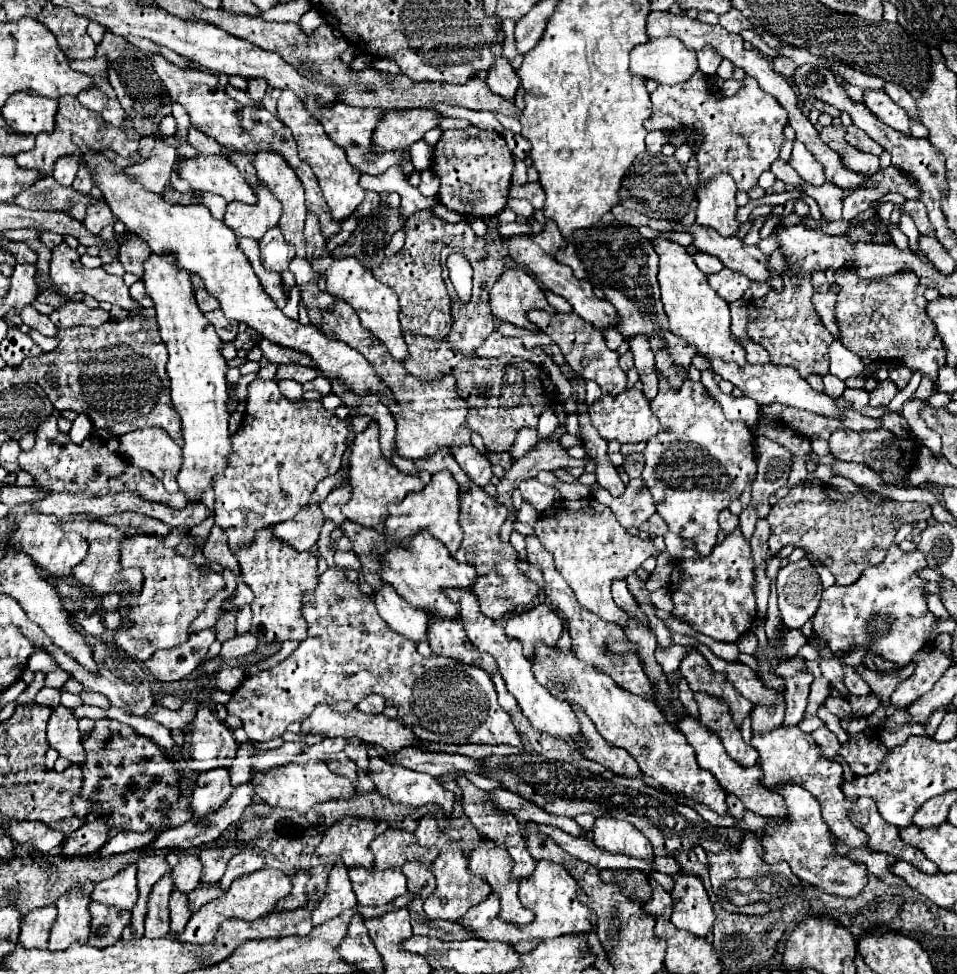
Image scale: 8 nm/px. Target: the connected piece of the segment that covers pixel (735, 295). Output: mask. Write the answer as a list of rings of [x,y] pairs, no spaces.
[[[723,268],[721,272],[717,274],[711,274],[707,276],[711,288],[725,300],[725,302],[735,302],[739,298],[743,298],[745,290],[751,286],[751,280],[745,276],[745,274],[739,274],[739,272],[733,272],[733,270],[727,270]]]

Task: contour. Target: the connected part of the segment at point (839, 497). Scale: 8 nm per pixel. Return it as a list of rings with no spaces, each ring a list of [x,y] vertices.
[[[803,482],[795,488],[789,490],[785,498],[781,498],[769,512],[767,522],[771,524],[771,538],[769,538],[769,554],[775,556],[783,546],[795,544],[797,548],[803,548],[807,556],[819,560],[825,568],[829,568],[837,580],[839,586],[849,586],[853,584],[865,568],[875,566],[883,562],[889,546],[893,544],[893,538],[897,534],[897,528],[907,522],[907,524],[919,524],[931,518],[931,506],[925,502],[883,502],[883,504],[873,504],[869,498],[863,494],[841,494],[825,484],[813,484],[813,482]]]

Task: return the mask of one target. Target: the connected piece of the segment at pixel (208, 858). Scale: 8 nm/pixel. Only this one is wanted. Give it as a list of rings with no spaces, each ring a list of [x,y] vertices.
[[[231,846],[231,848],[211,848],[211,850],[201,850],[199,858],[203,864],[203,882],[215,884],[219,878],[225,874],[227,862],[241,852],[241,846]]]

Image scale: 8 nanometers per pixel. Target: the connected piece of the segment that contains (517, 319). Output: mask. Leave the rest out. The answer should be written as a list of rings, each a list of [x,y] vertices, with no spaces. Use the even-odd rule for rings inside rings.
[[[519,268],[503,270],[499,280],[489,290],[493,316],[515,326],[523,326],[533,330],[535,326],[527,320],[527,312],[537,308],[545,312],[555,312],[551,304],[547,304],[543,290],[535,282],[531,274]]]

